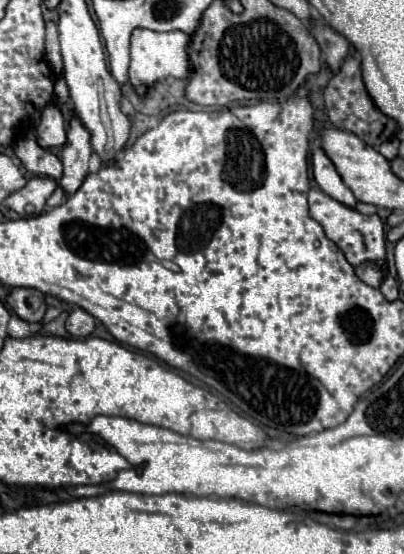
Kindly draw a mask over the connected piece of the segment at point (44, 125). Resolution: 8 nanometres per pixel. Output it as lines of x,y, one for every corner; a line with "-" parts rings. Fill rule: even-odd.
51,99
41,111
39,111
39,129
37,129
37,141
41,147
61,147
67,141
65,133
65,121
61,115
59,105

